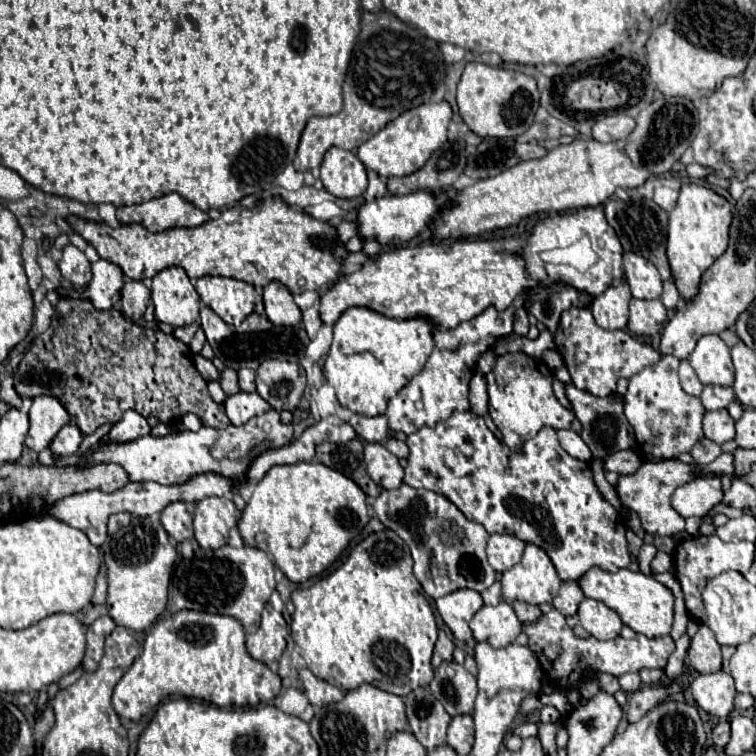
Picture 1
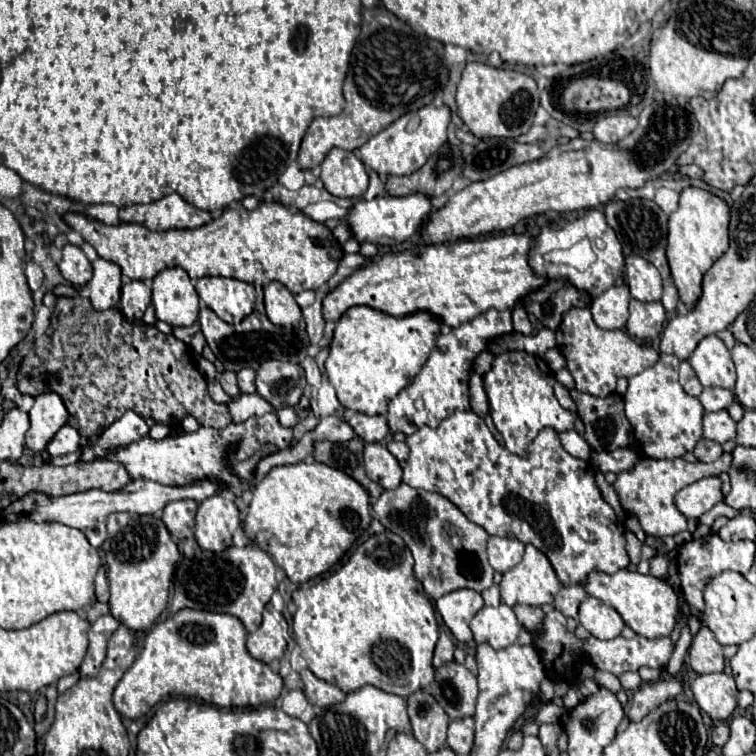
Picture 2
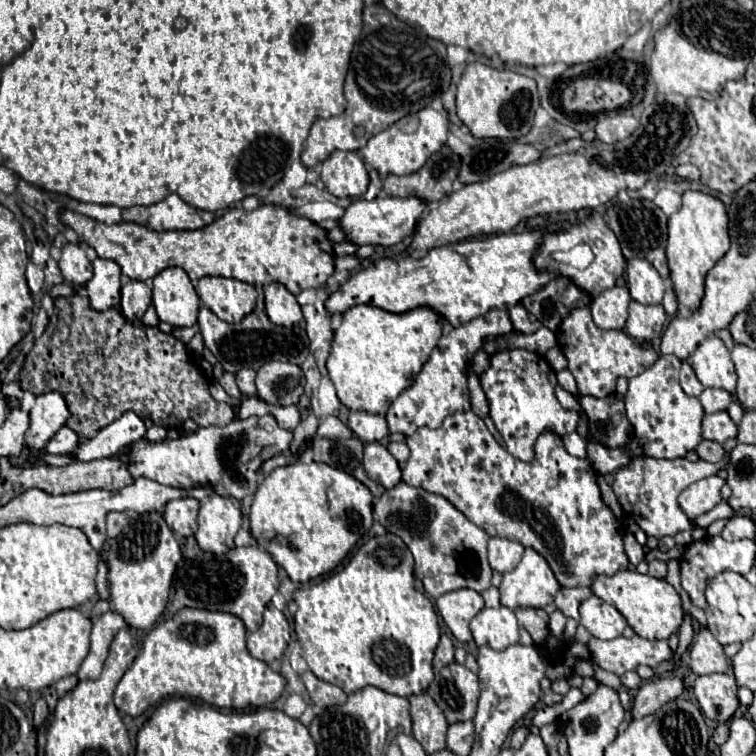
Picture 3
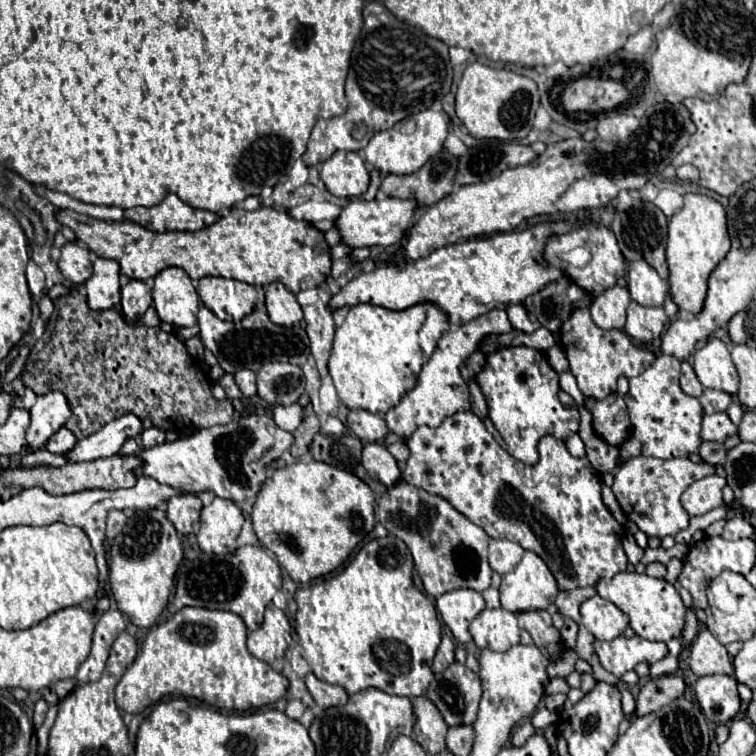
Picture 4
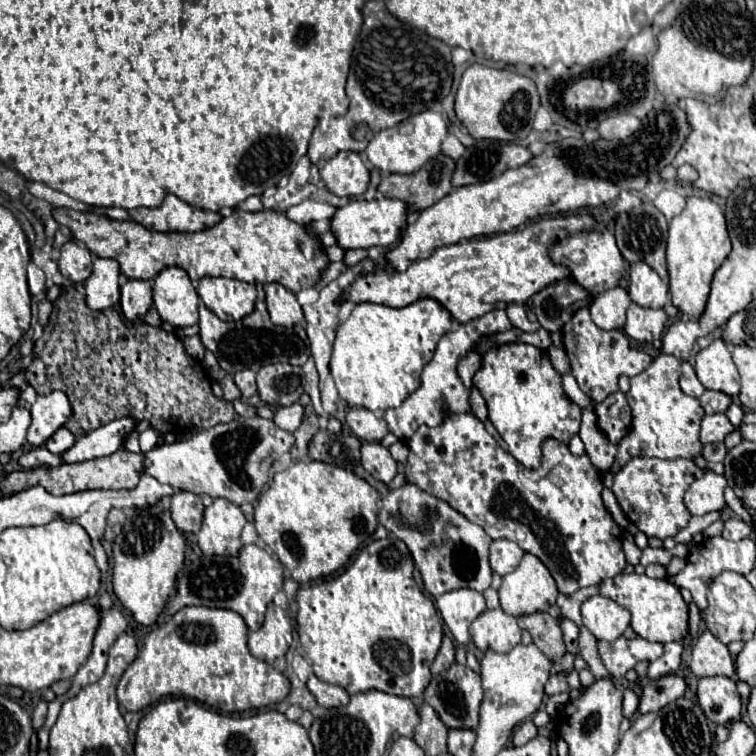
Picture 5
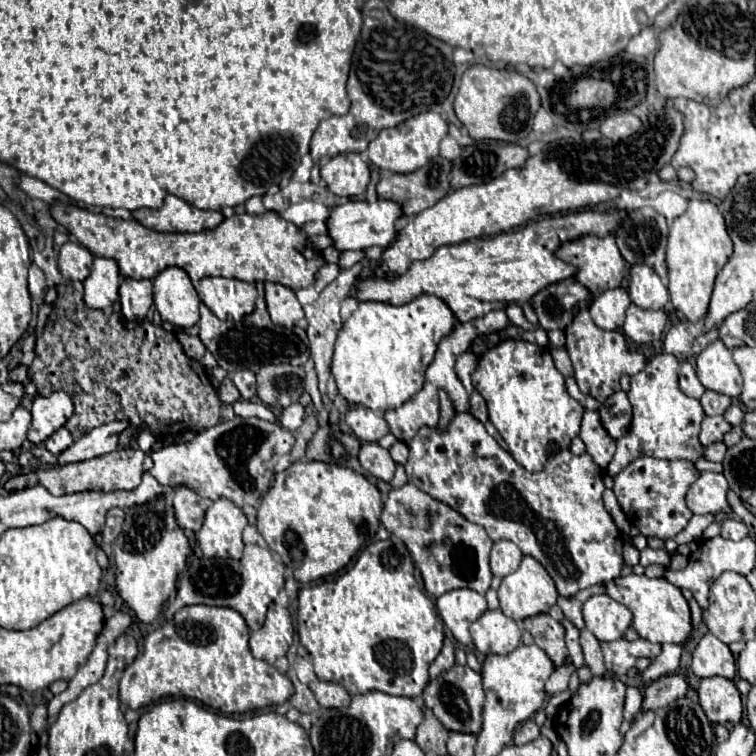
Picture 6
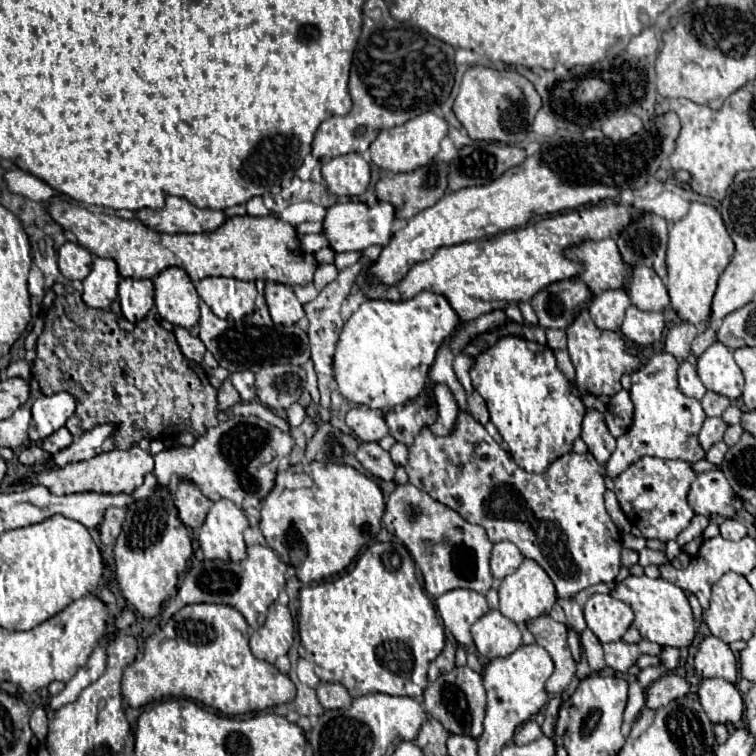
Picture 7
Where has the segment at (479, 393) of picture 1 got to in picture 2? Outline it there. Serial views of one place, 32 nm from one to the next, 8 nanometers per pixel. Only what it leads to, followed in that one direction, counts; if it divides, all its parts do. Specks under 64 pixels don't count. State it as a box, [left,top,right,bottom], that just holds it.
[470,372,488,416]

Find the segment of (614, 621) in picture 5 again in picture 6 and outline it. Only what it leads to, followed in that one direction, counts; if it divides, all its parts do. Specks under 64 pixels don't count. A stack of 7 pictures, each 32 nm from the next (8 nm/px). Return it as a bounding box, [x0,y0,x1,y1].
[582,594,632,642]

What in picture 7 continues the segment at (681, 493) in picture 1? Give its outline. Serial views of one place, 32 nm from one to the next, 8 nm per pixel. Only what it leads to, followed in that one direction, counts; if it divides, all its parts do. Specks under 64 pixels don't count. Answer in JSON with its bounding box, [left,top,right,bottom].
[688,468,742,518]

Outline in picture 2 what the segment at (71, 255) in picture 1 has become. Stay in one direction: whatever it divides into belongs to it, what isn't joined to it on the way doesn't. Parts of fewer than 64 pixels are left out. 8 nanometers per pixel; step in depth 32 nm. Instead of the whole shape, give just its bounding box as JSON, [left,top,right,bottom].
[58,244,92,288]

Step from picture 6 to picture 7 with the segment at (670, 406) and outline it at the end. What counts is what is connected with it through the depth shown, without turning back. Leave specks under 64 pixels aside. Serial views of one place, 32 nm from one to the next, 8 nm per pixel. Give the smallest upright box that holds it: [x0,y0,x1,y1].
[606,352,706,480]

